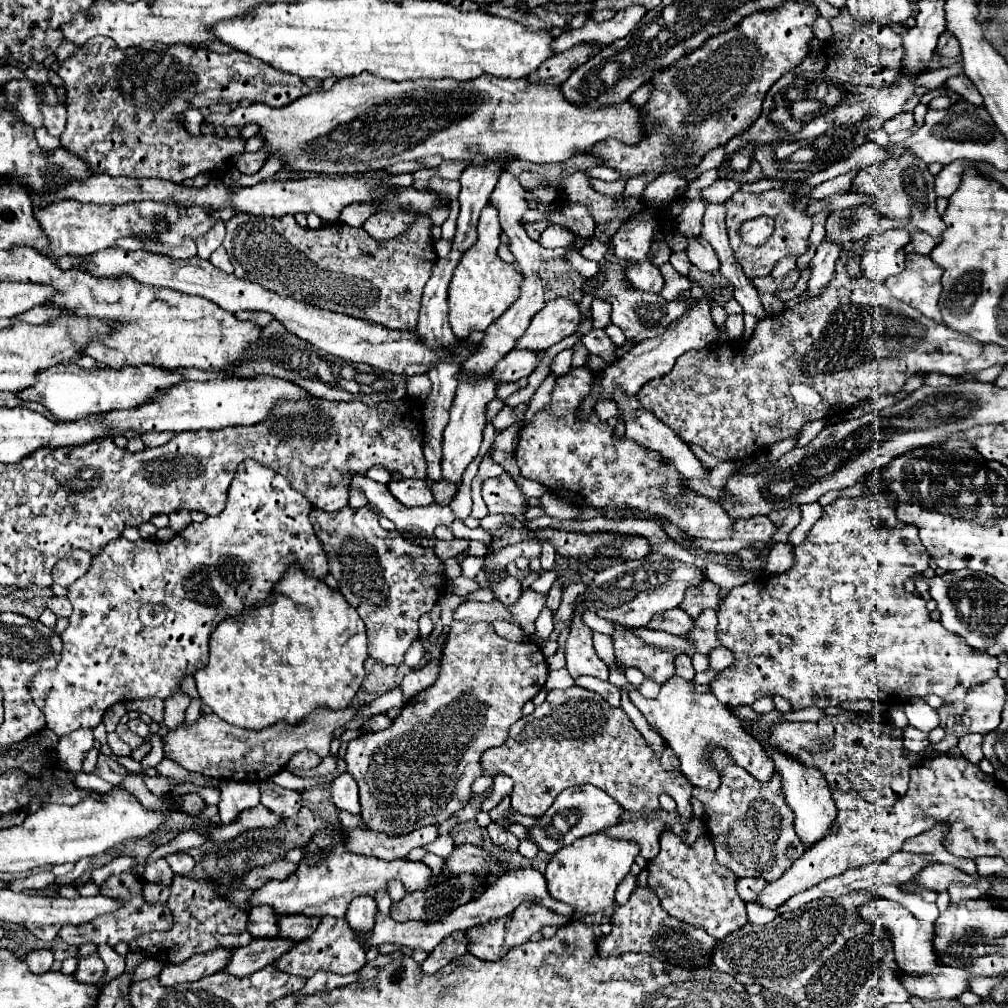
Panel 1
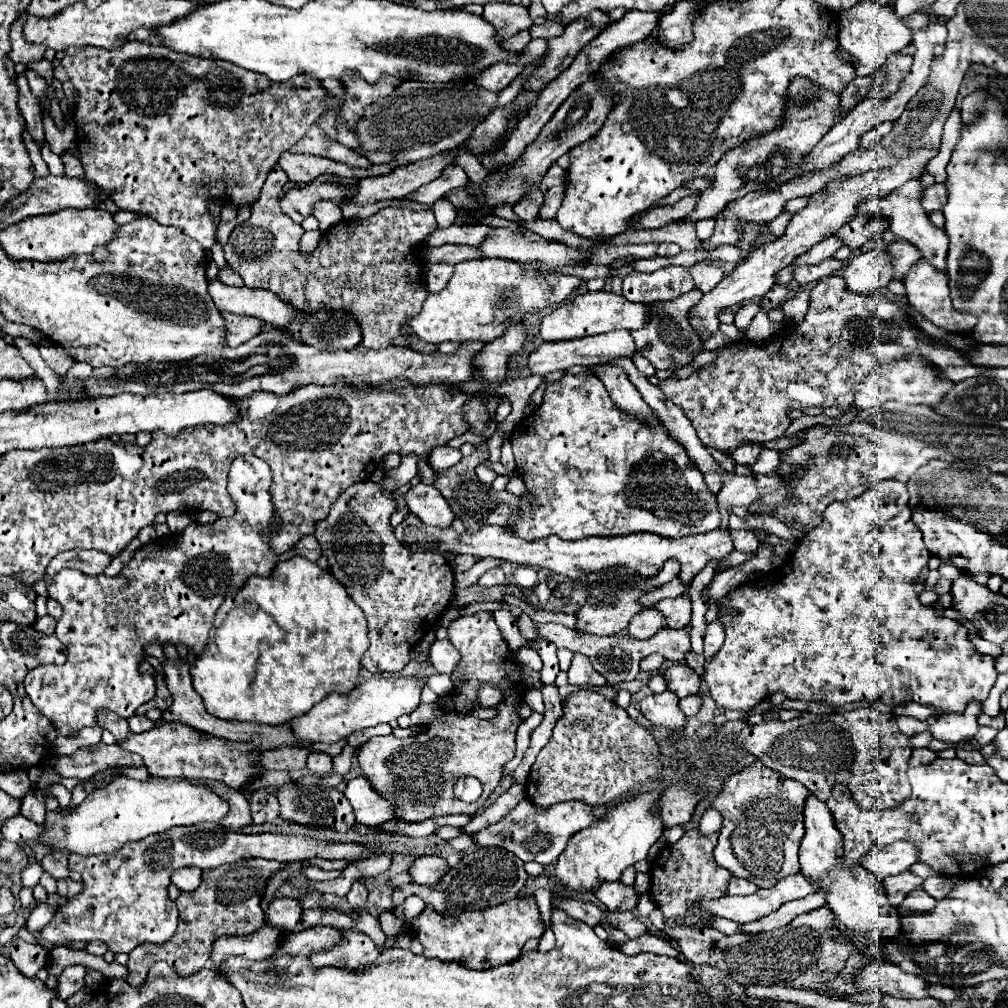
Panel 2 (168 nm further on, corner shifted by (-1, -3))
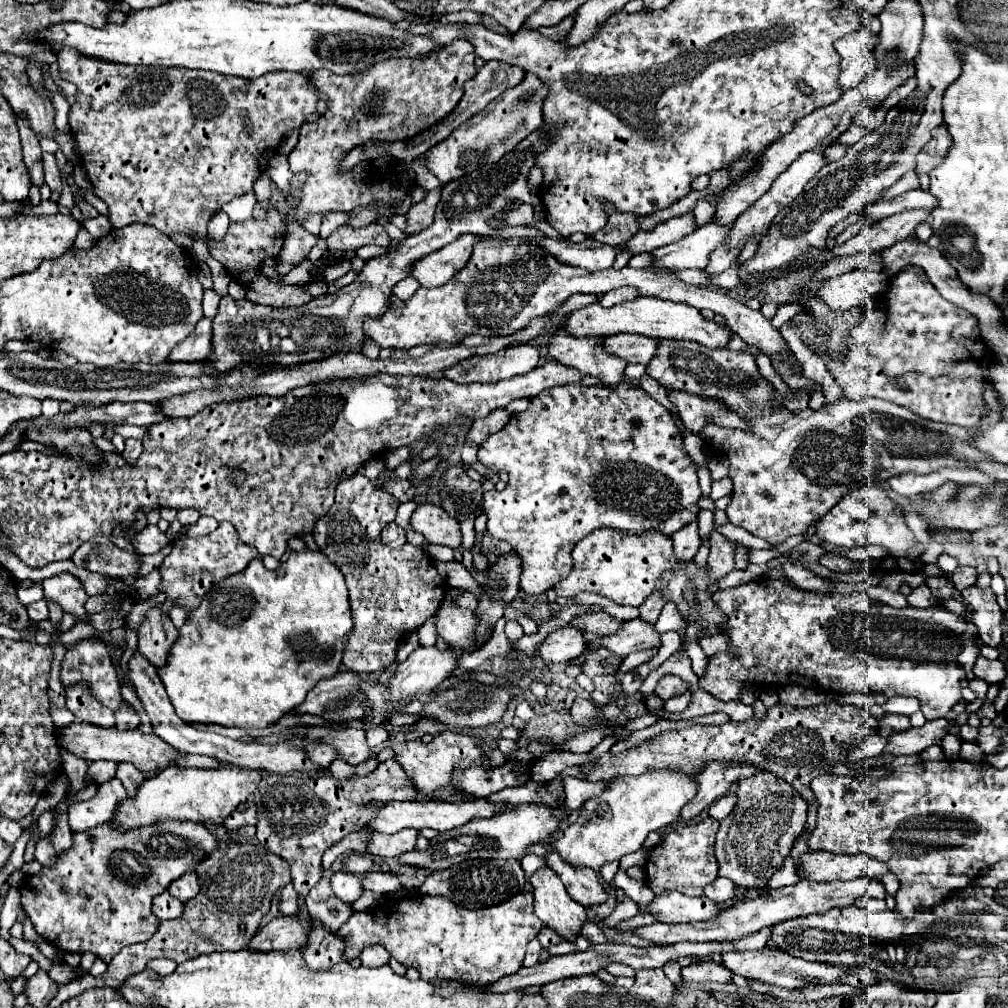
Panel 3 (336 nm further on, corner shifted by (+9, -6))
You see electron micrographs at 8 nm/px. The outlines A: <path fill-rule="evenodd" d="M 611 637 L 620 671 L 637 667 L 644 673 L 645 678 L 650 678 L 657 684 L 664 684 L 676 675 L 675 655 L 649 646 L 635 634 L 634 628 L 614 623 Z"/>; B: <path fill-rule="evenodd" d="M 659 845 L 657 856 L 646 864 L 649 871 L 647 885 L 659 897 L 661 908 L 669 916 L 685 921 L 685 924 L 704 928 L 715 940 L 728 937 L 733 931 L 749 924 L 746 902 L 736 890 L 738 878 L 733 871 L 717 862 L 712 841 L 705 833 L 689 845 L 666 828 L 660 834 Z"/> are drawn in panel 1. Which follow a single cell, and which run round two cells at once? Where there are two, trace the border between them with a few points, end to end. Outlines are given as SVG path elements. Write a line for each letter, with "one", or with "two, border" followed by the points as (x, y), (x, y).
A: one
B: one

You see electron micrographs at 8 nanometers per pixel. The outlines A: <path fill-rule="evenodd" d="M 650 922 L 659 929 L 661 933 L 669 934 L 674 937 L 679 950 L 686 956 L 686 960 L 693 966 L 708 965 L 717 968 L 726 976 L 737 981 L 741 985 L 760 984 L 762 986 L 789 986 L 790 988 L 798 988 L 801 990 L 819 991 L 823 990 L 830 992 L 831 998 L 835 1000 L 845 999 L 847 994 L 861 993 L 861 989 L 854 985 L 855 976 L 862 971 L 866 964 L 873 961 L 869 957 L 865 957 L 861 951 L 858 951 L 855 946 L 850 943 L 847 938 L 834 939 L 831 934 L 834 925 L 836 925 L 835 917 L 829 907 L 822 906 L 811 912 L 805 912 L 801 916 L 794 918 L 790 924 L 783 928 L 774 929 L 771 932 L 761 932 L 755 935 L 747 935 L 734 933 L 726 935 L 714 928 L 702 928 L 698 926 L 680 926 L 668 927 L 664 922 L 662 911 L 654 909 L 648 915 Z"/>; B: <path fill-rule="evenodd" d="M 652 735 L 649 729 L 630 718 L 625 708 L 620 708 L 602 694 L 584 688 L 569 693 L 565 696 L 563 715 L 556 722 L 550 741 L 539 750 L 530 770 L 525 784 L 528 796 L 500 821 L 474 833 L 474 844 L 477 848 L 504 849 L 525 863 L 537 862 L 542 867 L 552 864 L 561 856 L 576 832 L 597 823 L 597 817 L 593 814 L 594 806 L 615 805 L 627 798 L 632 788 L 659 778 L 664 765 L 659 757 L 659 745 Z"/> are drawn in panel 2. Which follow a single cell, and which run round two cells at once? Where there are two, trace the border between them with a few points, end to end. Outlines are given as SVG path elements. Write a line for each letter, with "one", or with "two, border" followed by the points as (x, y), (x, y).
A: one
B: two, border (526, 797), (544, 807), (563, 800), (579, 800), (593, 806)

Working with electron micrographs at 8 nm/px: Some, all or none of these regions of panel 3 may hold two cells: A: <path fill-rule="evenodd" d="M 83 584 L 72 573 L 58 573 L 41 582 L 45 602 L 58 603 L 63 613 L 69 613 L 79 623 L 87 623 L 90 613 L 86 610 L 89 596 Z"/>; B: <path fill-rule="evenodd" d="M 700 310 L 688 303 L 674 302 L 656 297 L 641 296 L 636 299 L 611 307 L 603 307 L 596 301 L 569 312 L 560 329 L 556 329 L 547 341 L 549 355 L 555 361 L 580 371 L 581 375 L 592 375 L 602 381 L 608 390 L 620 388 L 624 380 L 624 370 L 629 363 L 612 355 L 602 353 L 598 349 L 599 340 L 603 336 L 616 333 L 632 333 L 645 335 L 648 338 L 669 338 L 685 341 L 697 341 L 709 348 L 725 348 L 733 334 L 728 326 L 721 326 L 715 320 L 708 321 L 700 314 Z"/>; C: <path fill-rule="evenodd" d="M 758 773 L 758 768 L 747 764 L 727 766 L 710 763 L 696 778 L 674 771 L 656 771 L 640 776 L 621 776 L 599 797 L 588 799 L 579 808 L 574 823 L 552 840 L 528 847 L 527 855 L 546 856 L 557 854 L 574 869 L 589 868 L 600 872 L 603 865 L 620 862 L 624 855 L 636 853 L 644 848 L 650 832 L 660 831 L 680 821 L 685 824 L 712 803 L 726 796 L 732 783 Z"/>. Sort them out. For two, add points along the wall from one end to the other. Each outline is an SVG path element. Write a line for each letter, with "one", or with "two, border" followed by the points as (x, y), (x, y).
A: one
B: two, border (560, 329), (577, 337), (595, 337), (598, 340)
C: two, border (696, 778), (696, 790), (679, 811), (679, 820)

